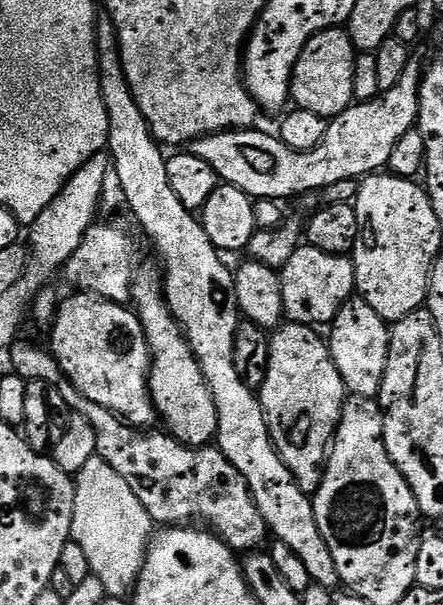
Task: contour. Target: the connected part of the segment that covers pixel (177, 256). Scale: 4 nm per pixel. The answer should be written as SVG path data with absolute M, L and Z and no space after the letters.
M108 16L98 17L97 20L97 71L109 121L107 151L112 158L112 173L115 180L117 176L121 194L125 197L134 220L141 225L142 232L149 237L150 244L157 249L157 254L161 257L165 303L169 305L170 312L184 330L185 339L193 349L193 355L199 360L199 368L211 388L211 396L217 409L215 445L223 452L223 456L227 456L227 460L231 460L231 464L235 464L235 468L239 468L243 480L247 480L247 488L251 488L251 496L259 512L263 512L263 520L269 525L270 535L295 551L295 556L303 560L307 572L311 572L313 583L326 588L340 587L342 581L335 568L335 560L331 557L331 548L327 548L327 540L323 540L323 532L319 532L319 524L315 520L312 497L303 493L299 484L295 484L295 476L291 476L287 464L283 464L283 460L277 455L277 450L269 439L269 425L261 407L260 397L251 388L247 388L247 384L239 380L239 372L235 372L235 332L239 325L239 311L235 296L234 271L225 267L225 262L221 259L224 257L213 247L211 240L207 240L207 232L202 228L198 215L183 208L183 204L179 204L179 196L175 196L175 191L171 189L171 180L167 180L167 154L164 154L166 151L154 138L141 111L141 105L131 92L131 84L127 84L119 36L113 19Z

